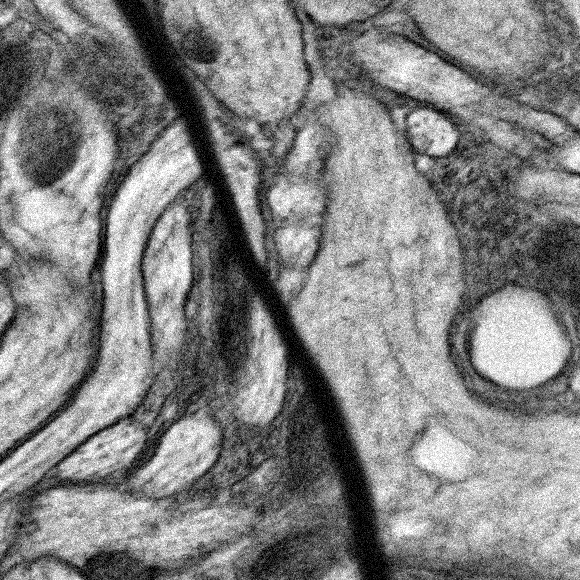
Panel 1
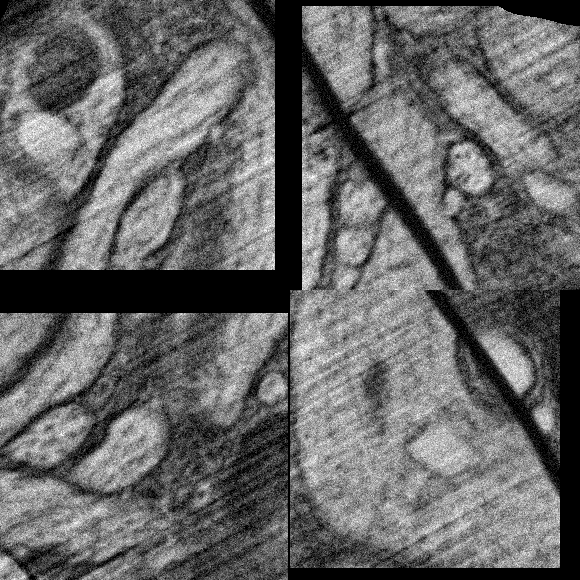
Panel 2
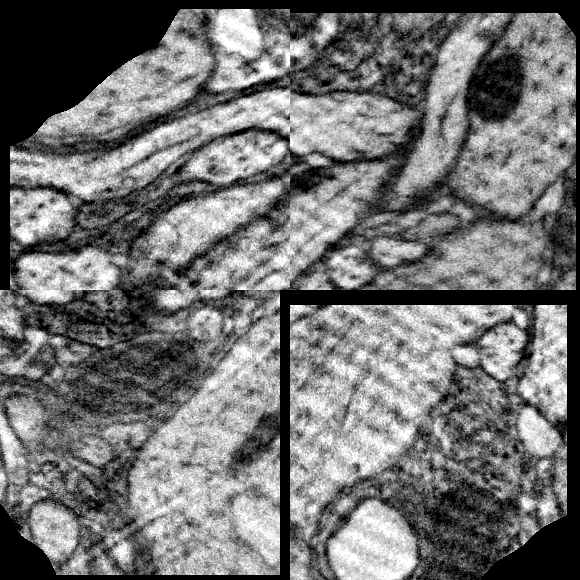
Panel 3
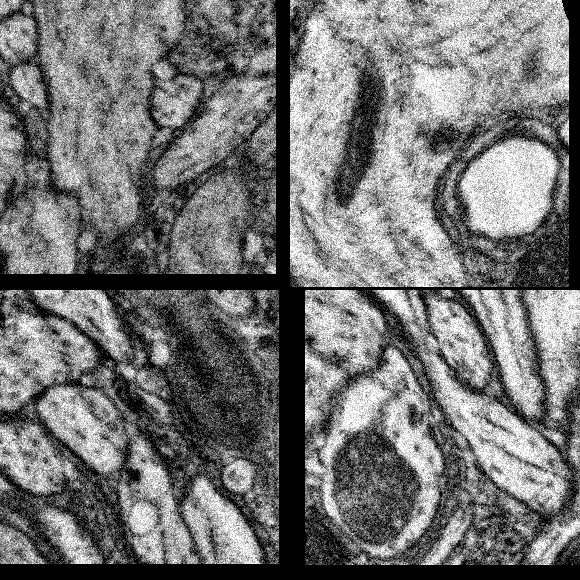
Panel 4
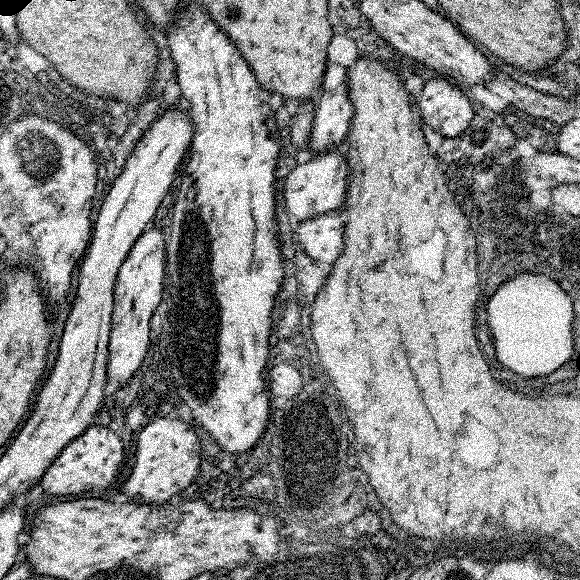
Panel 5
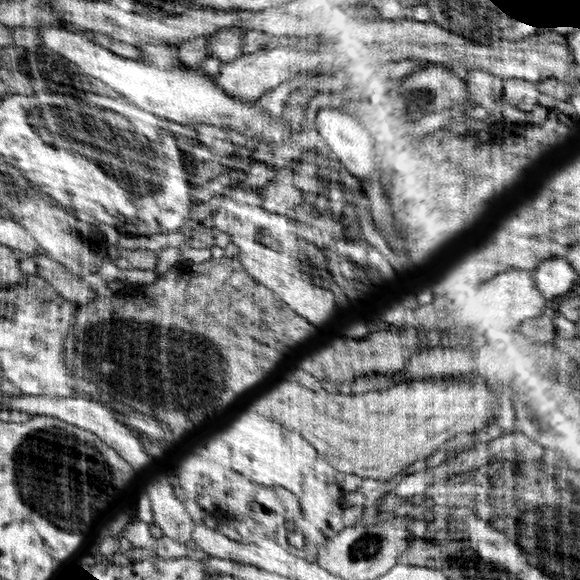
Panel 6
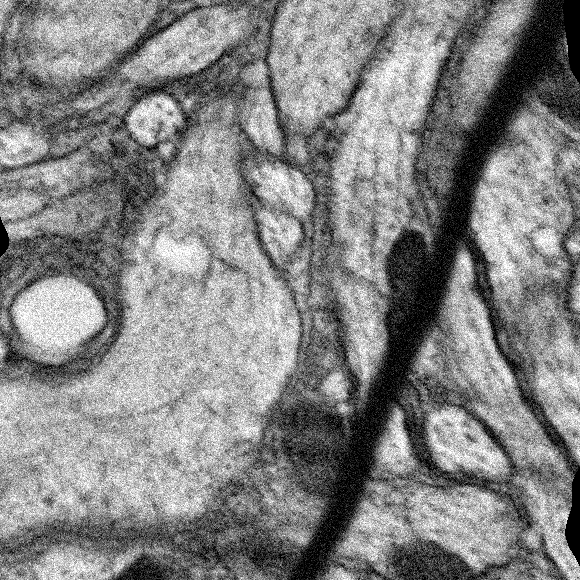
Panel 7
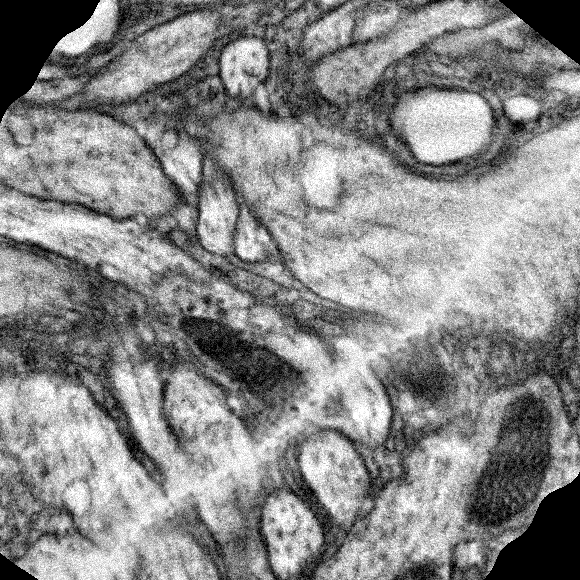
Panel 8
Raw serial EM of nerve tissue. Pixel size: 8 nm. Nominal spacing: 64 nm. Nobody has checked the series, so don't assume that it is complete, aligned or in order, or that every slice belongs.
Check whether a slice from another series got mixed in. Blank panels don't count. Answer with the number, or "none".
6

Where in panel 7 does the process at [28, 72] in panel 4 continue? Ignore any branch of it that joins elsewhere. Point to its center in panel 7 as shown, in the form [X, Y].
[259, 122]

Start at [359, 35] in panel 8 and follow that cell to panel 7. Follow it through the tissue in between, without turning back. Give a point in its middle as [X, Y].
[8, 205]

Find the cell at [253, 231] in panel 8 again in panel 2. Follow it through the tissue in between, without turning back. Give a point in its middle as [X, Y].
[350, 246]

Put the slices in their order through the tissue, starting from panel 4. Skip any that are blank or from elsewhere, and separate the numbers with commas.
4, 3, 2, 1, 5, 7, 8

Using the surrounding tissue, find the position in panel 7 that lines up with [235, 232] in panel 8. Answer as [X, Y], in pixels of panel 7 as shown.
[277, 206]

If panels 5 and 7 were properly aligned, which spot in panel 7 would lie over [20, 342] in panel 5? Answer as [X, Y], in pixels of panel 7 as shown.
[539, 331]

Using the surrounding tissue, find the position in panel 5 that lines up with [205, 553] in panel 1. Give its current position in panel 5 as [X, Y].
[201, 567]

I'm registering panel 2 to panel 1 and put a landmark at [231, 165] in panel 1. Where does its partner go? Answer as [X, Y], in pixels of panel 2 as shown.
[314, 152]

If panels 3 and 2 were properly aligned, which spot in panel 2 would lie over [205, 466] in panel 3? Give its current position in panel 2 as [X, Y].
[360, 453]

